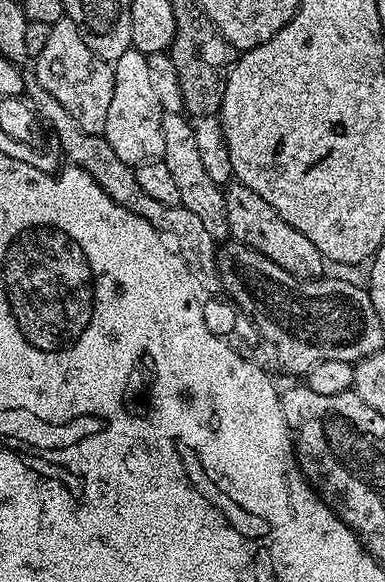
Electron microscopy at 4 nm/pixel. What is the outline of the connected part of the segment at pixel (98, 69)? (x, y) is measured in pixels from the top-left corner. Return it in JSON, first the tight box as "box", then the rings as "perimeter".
{"box":[35,19,115,135],"perimeter":[[[60,19],[49,28],[47,45],[43,45],[43,53],[35,56],[35,63],[39,84],[75,117],[79,129],[83,129],[83,133],[104,135],[111,93],[115,93],[113,68],[87,49],[87,41],[83,41],[79,29],[71,20]]]}

